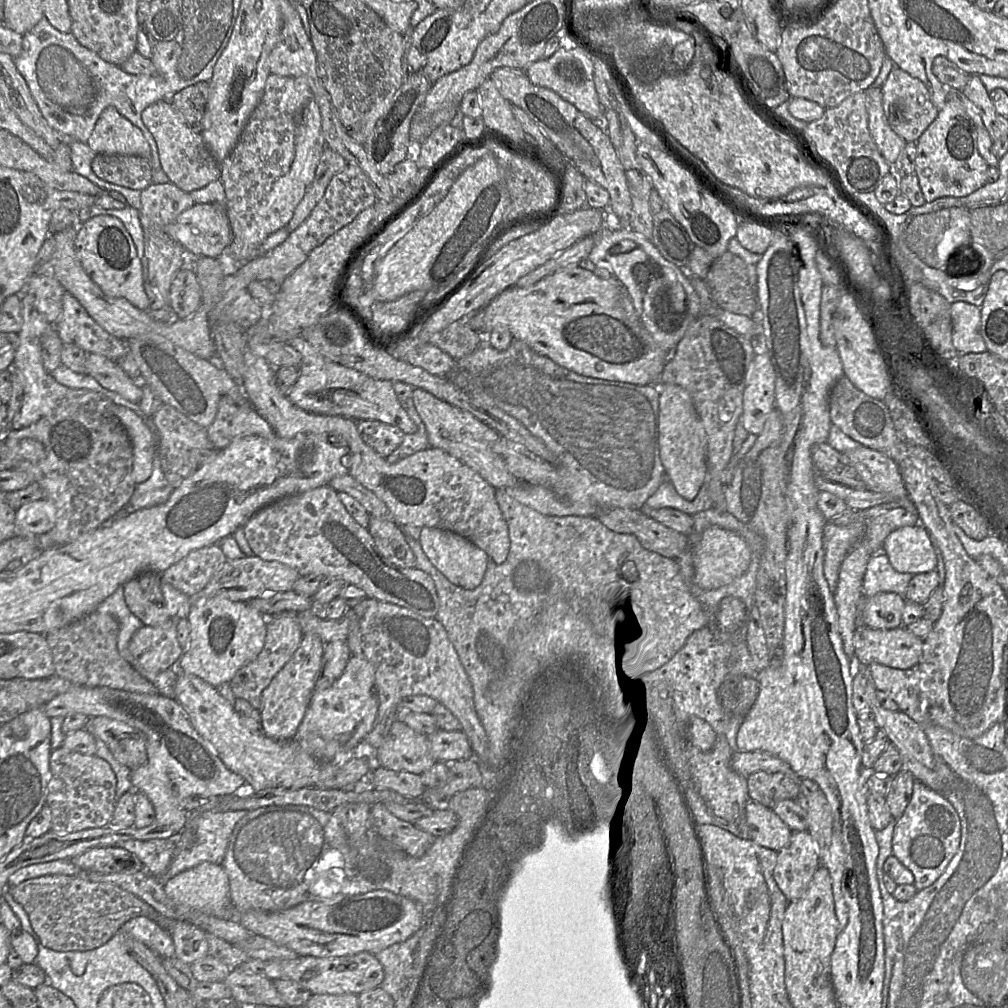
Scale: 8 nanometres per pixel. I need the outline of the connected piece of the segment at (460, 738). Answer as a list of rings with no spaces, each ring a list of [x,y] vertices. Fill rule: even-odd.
[[[438,729],[428,736],[430,749],[436,761],[446,764],[472,757],[473,751],[466,735],[461,730]]]

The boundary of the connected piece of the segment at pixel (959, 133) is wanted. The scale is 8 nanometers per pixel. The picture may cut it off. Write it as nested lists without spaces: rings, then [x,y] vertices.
[[[947,100],[944,107],[938,111],[937,118],[916,142],[917,156],[914,173],[918,177],[919,185],[926,202],[932,202],[946,196],[964,197],[987,184],[989,165],[979,154],[976,127],[960,103]]]

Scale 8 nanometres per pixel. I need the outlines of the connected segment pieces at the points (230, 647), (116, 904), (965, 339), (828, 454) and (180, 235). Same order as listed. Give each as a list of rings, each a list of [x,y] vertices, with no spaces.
[[[224,598],[200,599],[192,602],[186,619],[190,644],[178,661],[179,671],[195,675],[214,687],[228,684],[239,669],[257,658],[265,645],[266,617],[248,602]]]
[[[41,876],[23,881],[5,891],[24,909],[41,943],[59,952],[96,949],[108,942],[125,922],[135,917],[154,919],[168,931],[176,921],[162,915],[136,895],[115,885],[92,882],[77,876]]]
[[[964,301],[951,304],[952,342],[960,354],[987,351],[980,333],[981,308]]]
[[[826,443],[814,445],[811,457],[816,473],[822,472],[824,478],[855,489],[866,489],[846,455],[830,445]]]
[[[195,203],[179,214],[166,227],[166,232],[193,257],[223,258],[232,239],[229,221],[222,203]]]

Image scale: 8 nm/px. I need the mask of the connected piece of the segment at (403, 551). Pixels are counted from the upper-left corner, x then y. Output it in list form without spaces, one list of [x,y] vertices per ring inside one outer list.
[[[370,517],[367,527],[383,560],[399,568],[415,568],[415,556],[405,539],[405,534],[391,517]]]

